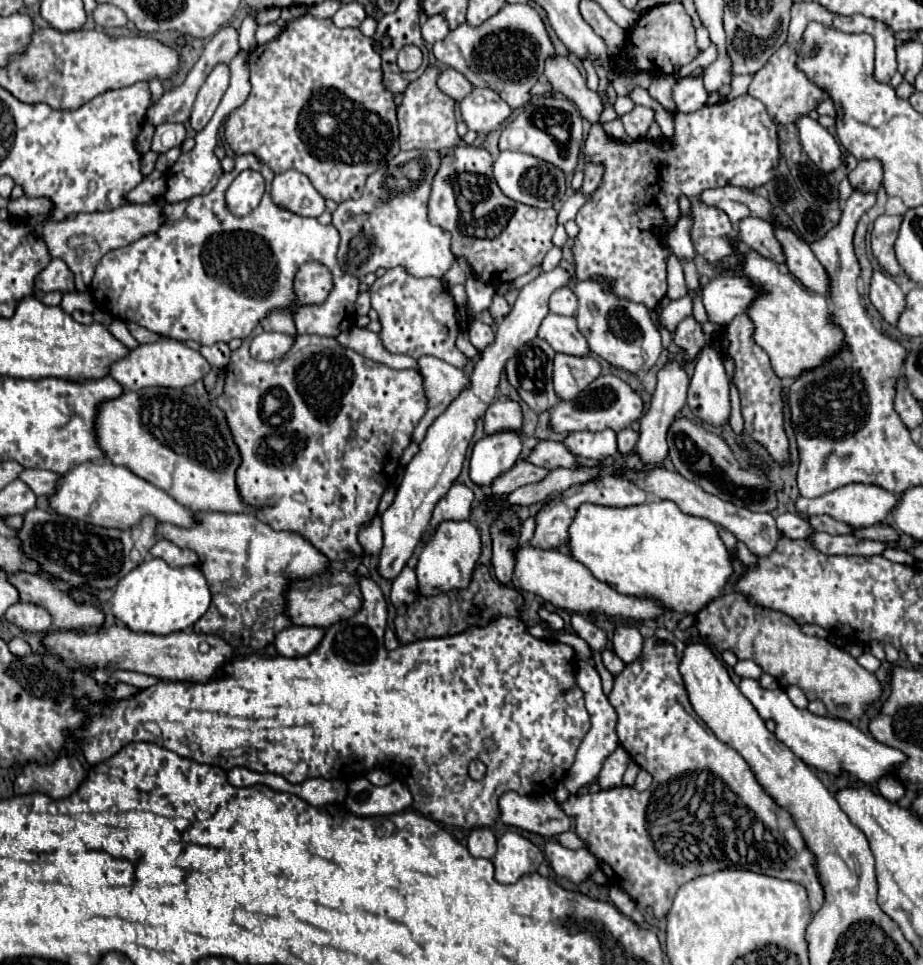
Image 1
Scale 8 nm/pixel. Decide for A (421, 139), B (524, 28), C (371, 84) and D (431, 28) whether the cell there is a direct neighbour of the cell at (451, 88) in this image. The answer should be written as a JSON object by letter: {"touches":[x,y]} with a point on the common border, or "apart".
{"A":{"touches":[442,90]},"B":{"touches":[468,77]},"C":"apart","D":"apart"}

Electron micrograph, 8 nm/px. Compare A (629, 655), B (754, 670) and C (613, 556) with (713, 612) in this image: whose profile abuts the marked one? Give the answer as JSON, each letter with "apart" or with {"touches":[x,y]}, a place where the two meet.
{"A":"apart","B":{"touches":[755,662]},"C":{"touches":[712,600]}}

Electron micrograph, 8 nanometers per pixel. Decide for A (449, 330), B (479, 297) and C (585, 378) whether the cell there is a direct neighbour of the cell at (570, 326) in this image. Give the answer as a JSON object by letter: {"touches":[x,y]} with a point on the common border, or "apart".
{"A":"apart","B":"apart","C":{"touches":[573,354]}}

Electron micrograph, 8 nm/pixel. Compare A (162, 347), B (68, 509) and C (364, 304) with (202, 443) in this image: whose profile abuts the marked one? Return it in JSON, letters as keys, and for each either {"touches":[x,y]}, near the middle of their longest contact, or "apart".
{"A":{"touches":[155,386]},"B":{"touches":[151,484]},"C":"apart"}

